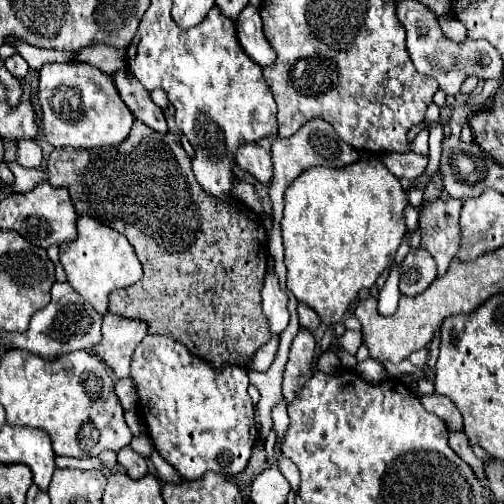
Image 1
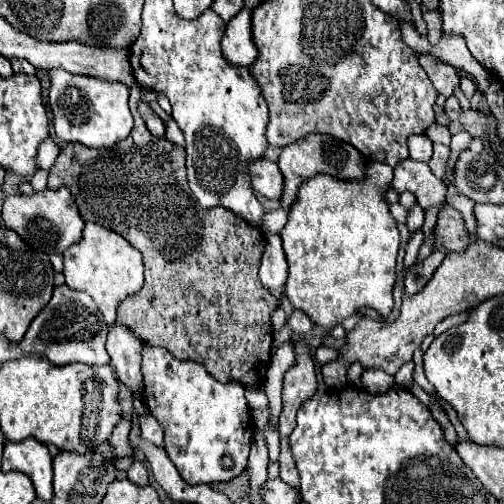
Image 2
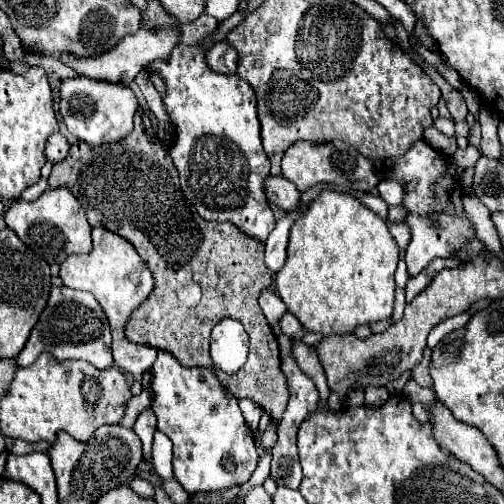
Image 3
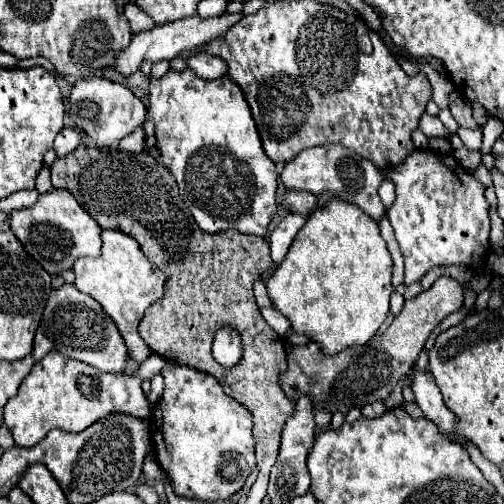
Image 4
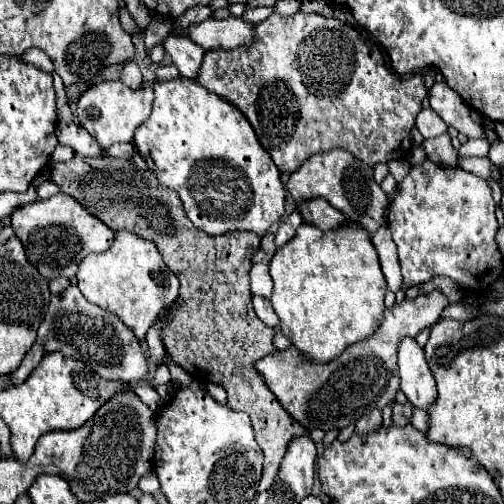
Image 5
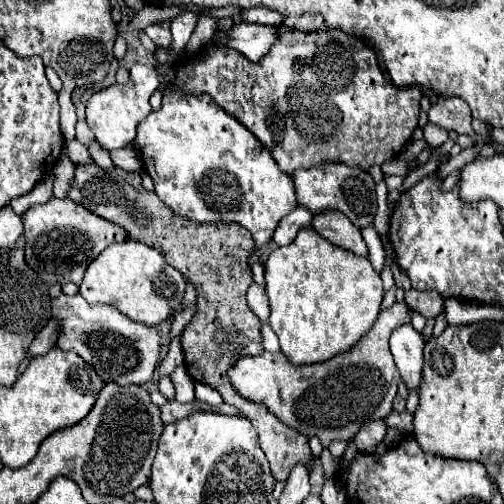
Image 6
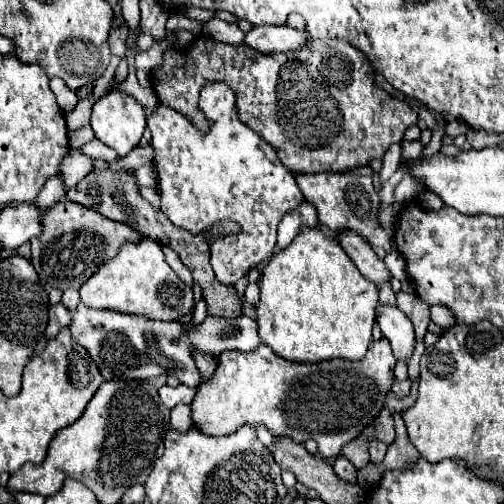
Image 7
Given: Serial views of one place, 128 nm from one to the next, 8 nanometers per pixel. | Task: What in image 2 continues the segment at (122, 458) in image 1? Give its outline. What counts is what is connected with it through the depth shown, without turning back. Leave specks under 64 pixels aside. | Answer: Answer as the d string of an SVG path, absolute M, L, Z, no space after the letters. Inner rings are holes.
M134 460L134 464L128 468L128 480L136 486L148 486L150 484L148 470L140 460Z

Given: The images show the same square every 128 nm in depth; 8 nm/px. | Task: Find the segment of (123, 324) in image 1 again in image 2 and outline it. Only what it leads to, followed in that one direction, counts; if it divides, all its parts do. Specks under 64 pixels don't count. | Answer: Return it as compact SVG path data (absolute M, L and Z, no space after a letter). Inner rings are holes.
M112 326L108 332L106 350L110 354L110 364L116 370L116 376L122 384L126 384L132 392L142 392L142 348L144 342L134 336L124 326Z

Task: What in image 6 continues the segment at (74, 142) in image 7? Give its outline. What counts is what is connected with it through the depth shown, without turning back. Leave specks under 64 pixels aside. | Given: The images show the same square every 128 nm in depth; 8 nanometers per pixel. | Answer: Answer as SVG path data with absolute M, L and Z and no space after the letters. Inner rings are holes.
M78 120L75 130L75 139L84 145L88 146L92 141L95 140L95 136L85 120Z

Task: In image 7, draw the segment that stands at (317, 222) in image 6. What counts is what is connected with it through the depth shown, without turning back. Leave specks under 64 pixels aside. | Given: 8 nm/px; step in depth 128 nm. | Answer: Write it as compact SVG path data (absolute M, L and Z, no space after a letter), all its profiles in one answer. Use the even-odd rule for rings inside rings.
M338 236L338 240L350 260L356 264L356 268L378 288L392 280L386 264L374 254L372 248L368 248L368 244L364 244L364 240L360 240L360 236Z

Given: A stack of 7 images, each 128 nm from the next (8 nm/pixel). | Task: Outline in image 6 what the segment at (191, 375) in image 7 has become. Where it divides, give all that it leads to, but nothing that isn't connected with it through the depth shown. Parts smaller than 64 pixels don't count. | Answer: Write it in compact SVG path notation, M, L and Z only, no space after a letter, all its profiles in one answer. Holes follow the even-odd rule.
M60 294L52 302L52 314L58 316L62 322L60 340L56 342L58 348L76 350L90 366L94 366L104 382L116 382L120 386L144 384L160 366L162 336L158 326L134 322L118 312L114 306L88 304L80 294ZM262 322L262 326L260 326L260 334L262 334L262 346L264 346L264 350L268 350L268 352L280 352L278 338L276 338L276 334L272 332L272 328L266 322Z

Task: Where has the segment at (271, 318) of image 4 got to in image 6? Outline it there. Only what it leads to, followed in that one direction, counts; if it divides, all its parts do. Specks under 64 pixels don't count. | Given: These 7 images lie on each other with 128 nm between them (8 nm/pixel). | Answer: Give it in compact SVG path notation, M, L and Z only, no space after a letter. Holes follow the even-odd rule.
M252 284L252 286L248 288L248 306L252 308L252 312L254 312L262 322L268 318L268 312L270 312L270 308L268 308L268 296L266 296L266 292L264 292L262 286Z

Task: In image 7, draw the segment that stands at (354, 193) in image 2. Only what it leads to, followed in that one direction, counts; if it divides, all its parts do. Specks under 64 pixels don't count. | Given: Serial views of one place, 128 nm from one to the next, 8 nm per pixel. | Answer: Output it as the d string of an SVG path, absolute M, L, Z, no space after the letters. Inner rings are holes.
M300 228L292 244L268 260L258 286L258 334L284 360L362 360L368 352L378 288L360 274L340 242L324 230Z

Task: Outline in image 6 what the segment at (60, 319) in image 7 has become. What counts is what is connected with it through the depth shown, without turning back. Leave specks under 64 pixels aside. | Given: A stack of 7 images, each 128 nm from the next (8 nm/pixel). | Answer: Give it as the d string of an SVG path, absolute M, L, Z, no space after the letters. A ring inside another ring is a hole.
M52 318L44 328L42 332L38 332L38 336L34 338L32 346L30 346L30 354L36 356L36 354L46 354L58 340L60 336L60 320Z

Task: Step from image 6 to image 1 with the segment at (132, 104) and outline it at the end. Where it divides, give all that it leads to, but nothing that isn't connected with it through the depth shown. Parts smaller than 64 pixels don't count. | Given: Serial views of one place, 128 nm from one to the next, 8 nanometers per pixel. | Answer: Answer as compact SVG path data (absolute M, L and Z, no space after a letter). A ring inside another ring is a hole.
M44 64L40 70L38 100L42 106L44 136L54 148L102 148L120 144L132 128L134 114L122 102L114 78L96 66Z

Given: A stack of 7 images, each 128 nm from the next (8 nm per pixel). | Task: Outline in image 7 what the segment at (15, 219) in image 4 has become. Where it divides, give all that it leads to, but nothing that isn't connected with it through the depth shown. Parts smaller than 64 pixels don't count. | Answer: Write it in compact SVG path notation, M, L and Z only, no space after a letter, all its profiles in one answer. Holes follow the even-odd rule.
M62 200L52 208L44 210L44 232L36 240L32 240L34 254L34 270L40 280L50 288L80 288L98 268L112 260L120 246L126 242L140 242L142 236L128 224L108 220L106 216L88 210L76 202Z

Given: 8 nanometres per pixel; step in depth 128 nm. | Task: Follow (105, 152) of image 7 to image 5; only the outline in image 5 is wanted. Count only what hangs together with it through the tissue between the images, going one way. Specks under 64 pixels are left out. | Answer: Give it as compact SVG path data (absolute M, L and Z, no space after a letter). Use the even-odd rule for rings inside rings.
M114 144L110 150L106 150L108 156L112 158L122 158L122 160L132 160L134 158L134 146L128 144Z

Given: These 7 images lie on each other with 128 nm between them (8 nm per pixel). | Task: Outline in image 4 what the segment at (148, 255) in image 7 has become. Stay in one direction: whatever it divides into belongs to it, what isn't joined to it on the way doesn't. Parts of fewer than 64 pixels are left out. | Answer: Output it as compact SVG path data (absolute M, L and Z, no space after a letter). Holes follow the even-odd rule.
M104 230L102 232L102 254L100 258L80 258L72 266L76 274L76 288L88 296L92 296L104 312L116 322L120 334L124 336L130 356L136 358L138 362L144 362L150 356L150 348L140 340L138 334L138 324L144 318L144 312L148 306L164 298L166 294L166 276L164 272L152 264L144 252L140 250L140 244L132 238L126 236L120 230Z

